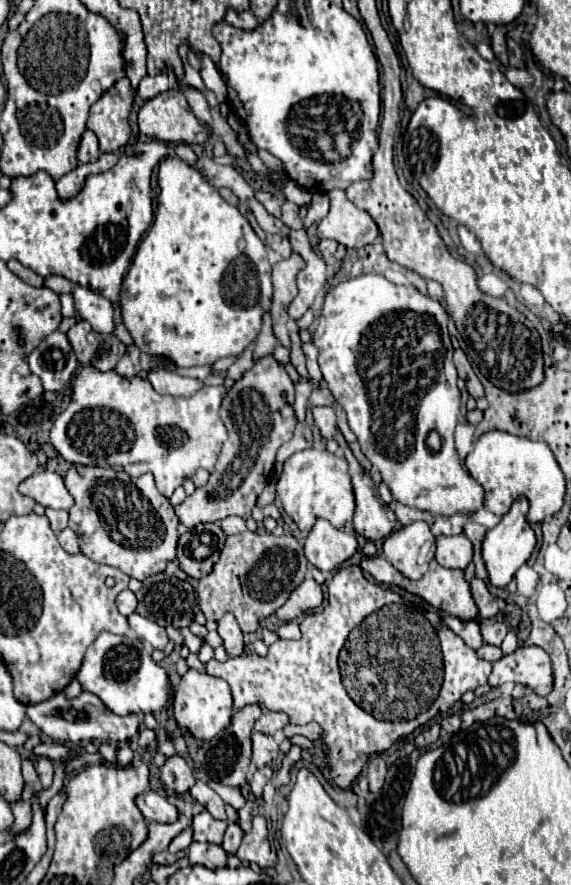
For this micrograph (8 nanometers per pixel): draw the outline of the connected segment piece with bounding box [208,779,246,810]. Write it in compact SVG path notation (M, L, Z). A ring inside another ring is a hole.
M208 780L208 785L229 805L234 809L239 810L242 808L246 799L238 788L225 786L219 782Z

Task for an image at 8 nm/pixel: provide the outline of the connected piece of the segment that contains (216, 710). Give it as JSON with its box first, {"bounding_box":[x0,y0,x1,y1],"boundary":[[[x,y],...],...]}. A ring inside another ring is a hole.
{"bounding_box":[173,669,231,741],"boundary":[[[189,669],[183,677],[179,687],[175,689],[173,699],[173,717],[179,725],[185,725],[195,739],[209,741],[213,739],[221,729],[225,729],[231,723],[231,691],[229,685],[213,675],[197,673],[195,669]]]}

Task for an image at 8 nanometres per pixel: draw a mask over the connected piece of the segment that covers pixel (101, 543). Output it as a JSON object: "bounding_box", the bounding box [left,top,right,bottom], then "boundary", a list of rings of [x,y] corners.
{"bounding_box":[65,465,177,581],"boundary":[[[71,465],[65,475],[65,487],[75,499],[75,505],[69,511],[69,527],[79,535],[81,553],[87,555],[95,563],[105,563],[121,569],[129,577],[143,581],[149,575],[165,571],[165,565],[175,559],[177,549],[177,515],[171,503],[157,491],[153,475],[145,473],[137,479],[129,477],[123,469],[101,469],[101,467],[85,467]]]}

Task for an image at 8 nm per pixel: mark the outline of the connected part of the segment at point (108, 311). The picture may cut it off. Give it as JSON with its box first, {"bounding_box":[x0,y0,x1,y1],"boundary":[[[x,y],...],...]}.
{"bounding_box":[71,285,115,333],"boundary":[[[75,285],[71,293],[75,297],[77,313],[85,321],[89,321],[97,333],[113,333],[115,309],[107,297],[101,297],[101,293],[93,293],[93,289],[85,289],[79,285]]]}

